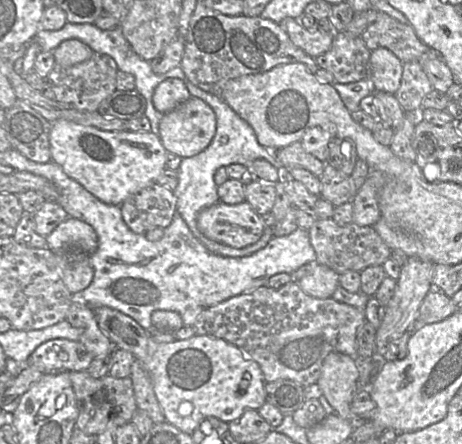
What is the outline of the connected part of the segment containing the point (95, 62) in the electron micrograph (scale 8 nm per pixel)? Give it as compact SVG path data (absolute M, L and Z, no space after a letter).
M94 52L88 60L69 67L55 64L45 79L50 83L55 93L55 100L58 102L67 104L79 111L95 112L100 104L117 90L118 70L117 63L111 56Z

